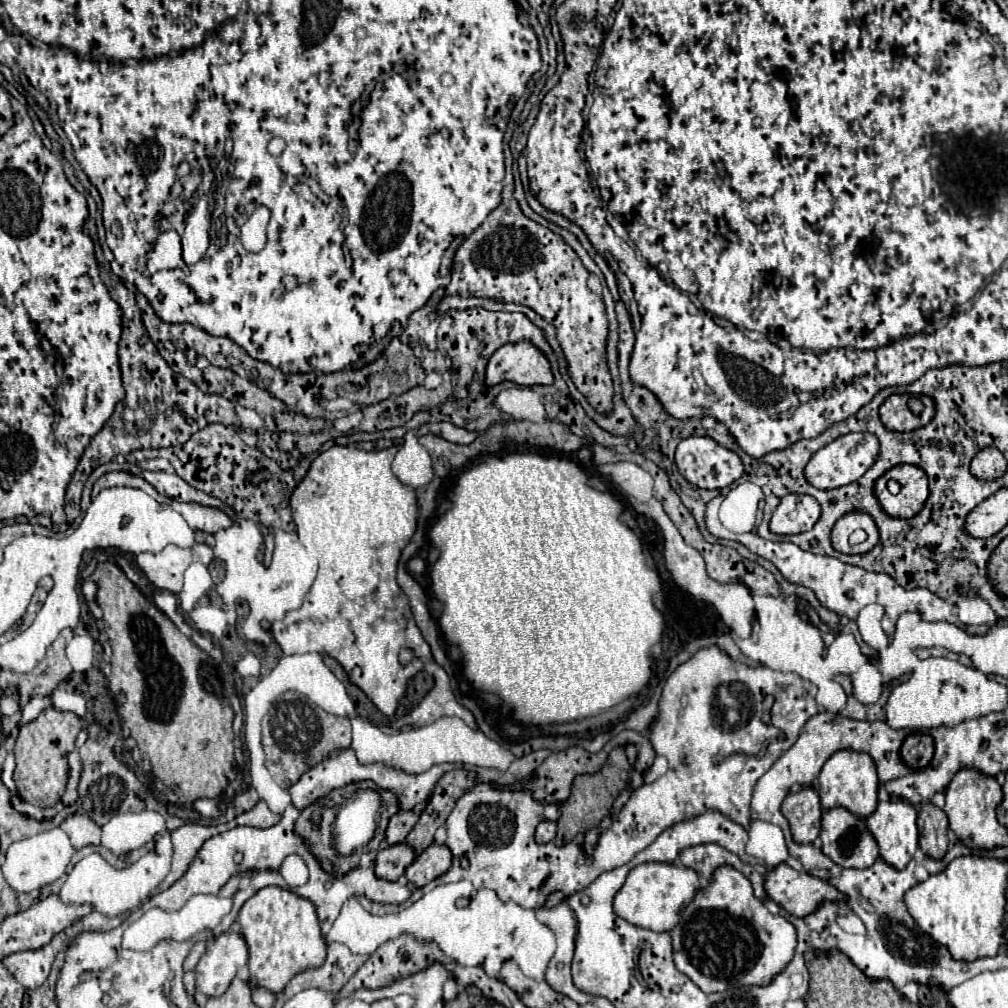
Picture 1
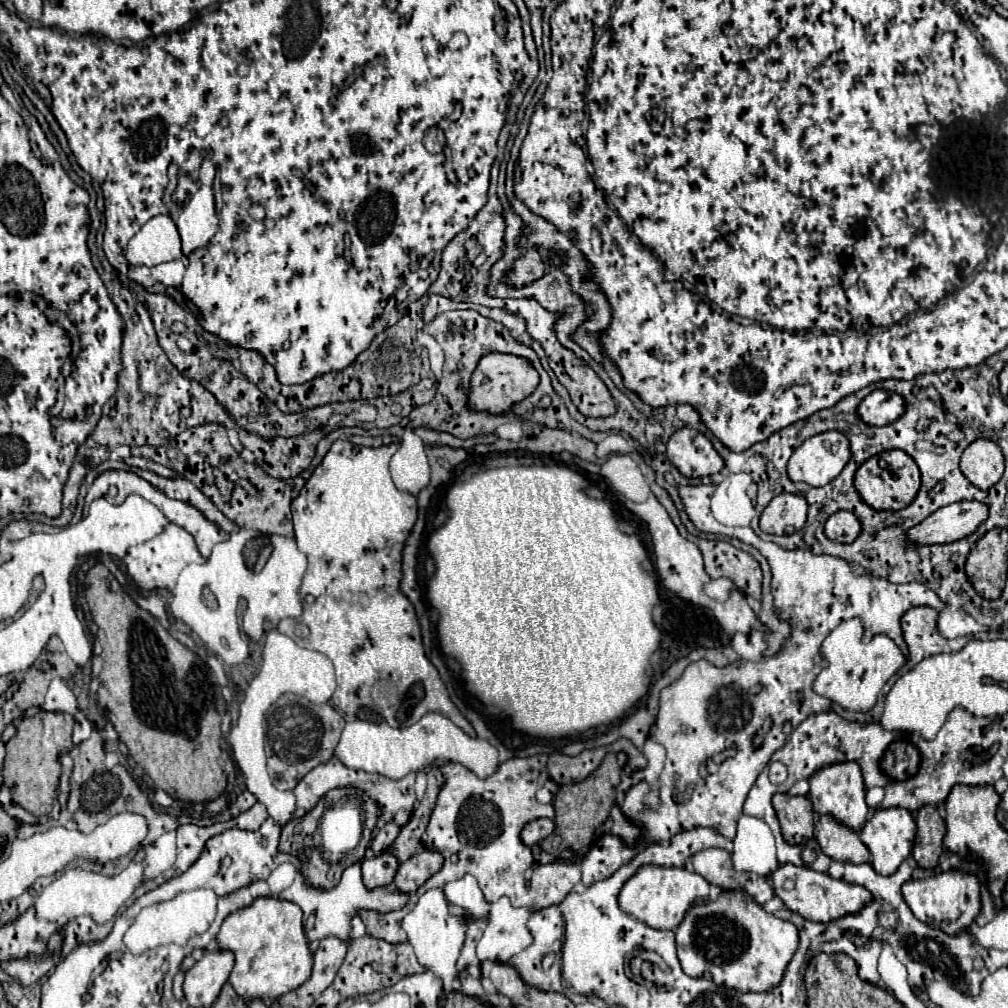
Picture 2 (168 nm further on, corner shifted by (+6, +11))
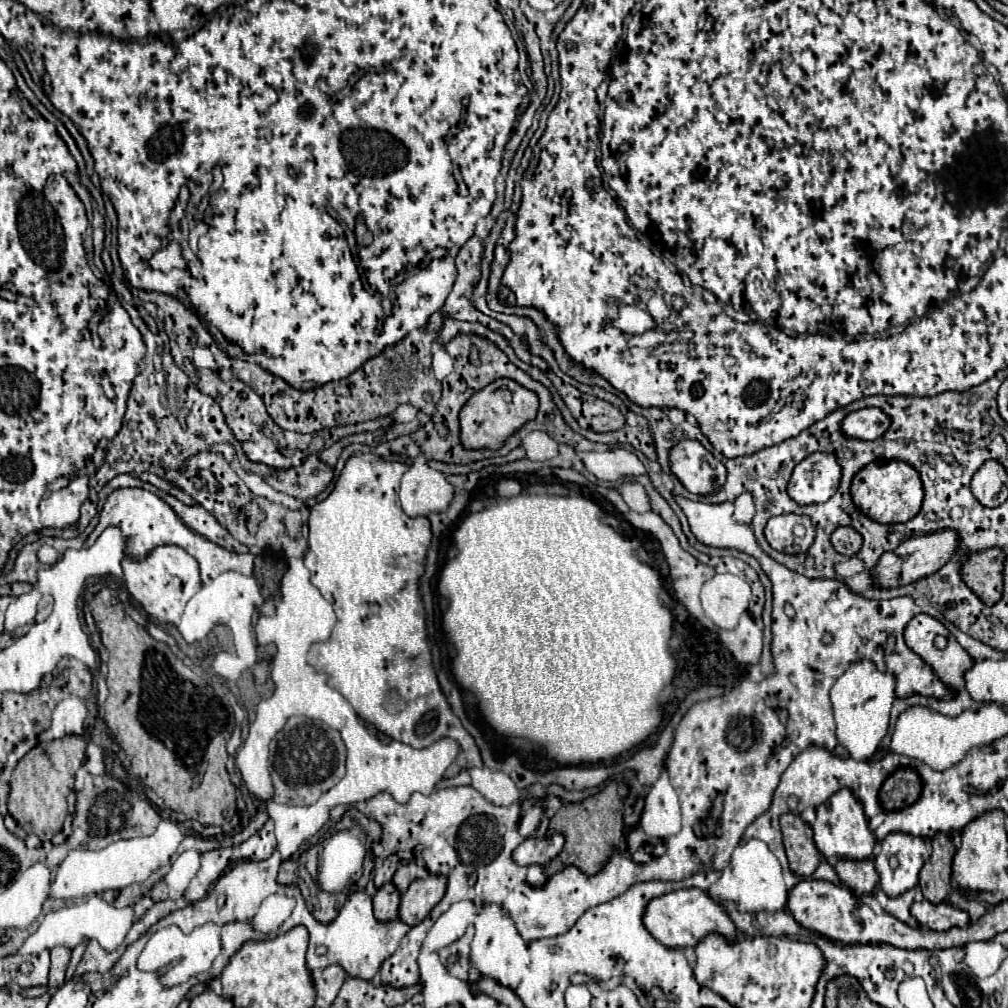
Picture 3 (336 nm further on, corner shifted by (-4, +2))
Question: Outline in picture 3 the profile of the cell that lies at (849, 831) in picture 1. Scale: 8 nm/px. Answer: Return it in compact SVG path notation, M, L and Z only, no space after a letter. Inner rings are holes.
M839 858L835 862L835 870L837 870L837 874L845 886L855 886L857 896L871 894L879 882L879 874L875 870L873 858L867 858L861 862Z

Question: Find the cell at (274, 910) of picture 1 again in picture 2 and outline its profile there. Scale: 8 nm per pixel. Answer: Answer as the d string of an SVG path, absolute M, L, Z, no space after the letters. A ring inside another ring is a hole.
M261 897L223 921L217 943L221 951L231 951L235 955L235 967L229 975L229 983L245 1003L253 999L277 999L301 987L307 977L311 977L313 955L303 933L301 917L303 911L299 905L275 897Z

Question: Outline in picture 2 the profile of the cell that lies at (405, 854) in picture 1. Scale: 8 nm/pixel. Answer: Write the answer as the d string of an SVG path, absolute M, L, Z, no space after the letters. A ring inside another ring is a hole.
M387 851L387 853L379 855L379 857L363 861L361 867L363 867L363 883L365 883L365 887L375 889L375 887L387 887L393 881L399 863Z

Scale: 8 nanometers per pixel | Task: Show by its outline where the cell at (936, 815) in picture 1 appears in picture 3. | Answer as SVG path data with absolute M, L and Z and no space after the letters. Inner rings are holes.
M937 832L933 836L933 852L929 862L921 868L919 874L919 886L923 890L923 896L939 904L943 902L951 892L951 860L955 854L955 846L951 838L943 832Z

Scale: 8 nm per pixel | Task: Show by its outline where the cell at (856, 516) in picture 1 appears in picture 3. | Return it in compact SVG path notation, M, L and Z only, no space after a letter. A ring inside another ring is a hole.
M841 526L841 528L837 528L837 530L833 532L831 544L833 544L833 548L835 548L839 554L843 554L843 556L853 556L853 554L857 554L857 552L861 550L863 538L861 538L861 534L859 534L855 528L851 528L851 526Z

